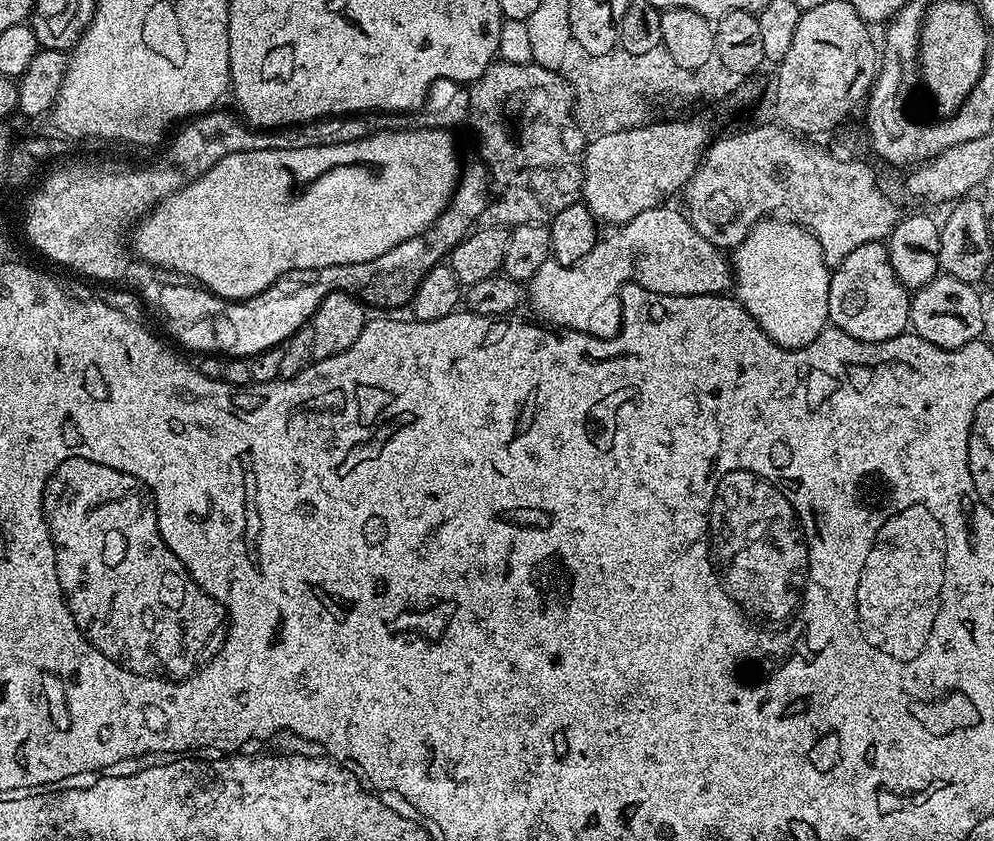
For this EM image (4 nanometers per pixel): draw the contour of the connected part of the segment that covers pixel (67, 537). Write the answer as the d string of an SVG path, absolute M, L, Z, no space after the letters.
M77 456L70 461L70 466L66 473L66 484L67 480L68 500L53 498L44 507L44 514L48 518L48 528L52 532L52 541L56 547L56 569L60 575L60 589L64 592L64 600L67 602L70 614L74 618L76 629L97 650L102 654L106 654L106 658L110 658L114 663L121 664L126 670L130 670L139 676L155 676L157 678L178 681L191 676L193 672L203 668L208 661L212 660L218 654L218 650L222 650L224 640L228 637L228 613L217 600L210 598L210 594L206 594L196 585L196 579L189 574L186 566L182 566L180 559L170 549L163 546L157 547L156 588L150 589L145 596L136 596L136 576L148 576L151 574L152 564L148 559L152 556L152 536L154 540L154 538L160 535L160 528L156 525L154 501L149 489L145 488L138 478L134 478L122 470L114 470L110 466L102 466L98 462L90 462L86 458L78 458Z

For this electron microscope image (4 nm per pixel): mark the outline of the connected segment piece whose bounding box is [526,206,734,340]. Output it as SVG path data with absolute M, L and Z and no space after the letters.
M657 206L642 210L630 222L617 227L608 237L597 239L591 252L587 252L576 264L560 264L549 258L538 266L538 274L527 281L526 296L532 300L532 308L549 325L559 326L573 332L587 332L600 340L610 340L620 333L622 327L621 292L625 284L640 284L646 290L671 296L715 296L724 294L733 287L734 268L723 251L715 248L698 230L694 230L691 219L679 207Z

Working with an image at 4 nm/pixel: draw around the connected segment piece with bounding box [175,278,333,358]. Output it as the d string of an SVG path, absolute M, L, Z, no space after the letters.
M324 278L320 285L300 287L288 294L282 294L282 290L275 286L267 288L251 300L233 302L228 312L220 312L220 316L212 316L212 320L184 324L184 328L180 328L180 338L175 343L181 349L189 348L192 352L215 354L220 358L251 358L262 350L281 347L293 332L311 321L322 298L332 291L332 283L331 279Z

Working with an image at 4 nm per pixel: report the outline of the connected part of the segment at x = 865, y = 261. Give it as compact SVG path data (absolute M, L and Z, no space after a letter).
M883 243L858 246L830 275L828 319L831 327L862 342L882 342L905 335L910 324L910 292L894 274L890 254Z

